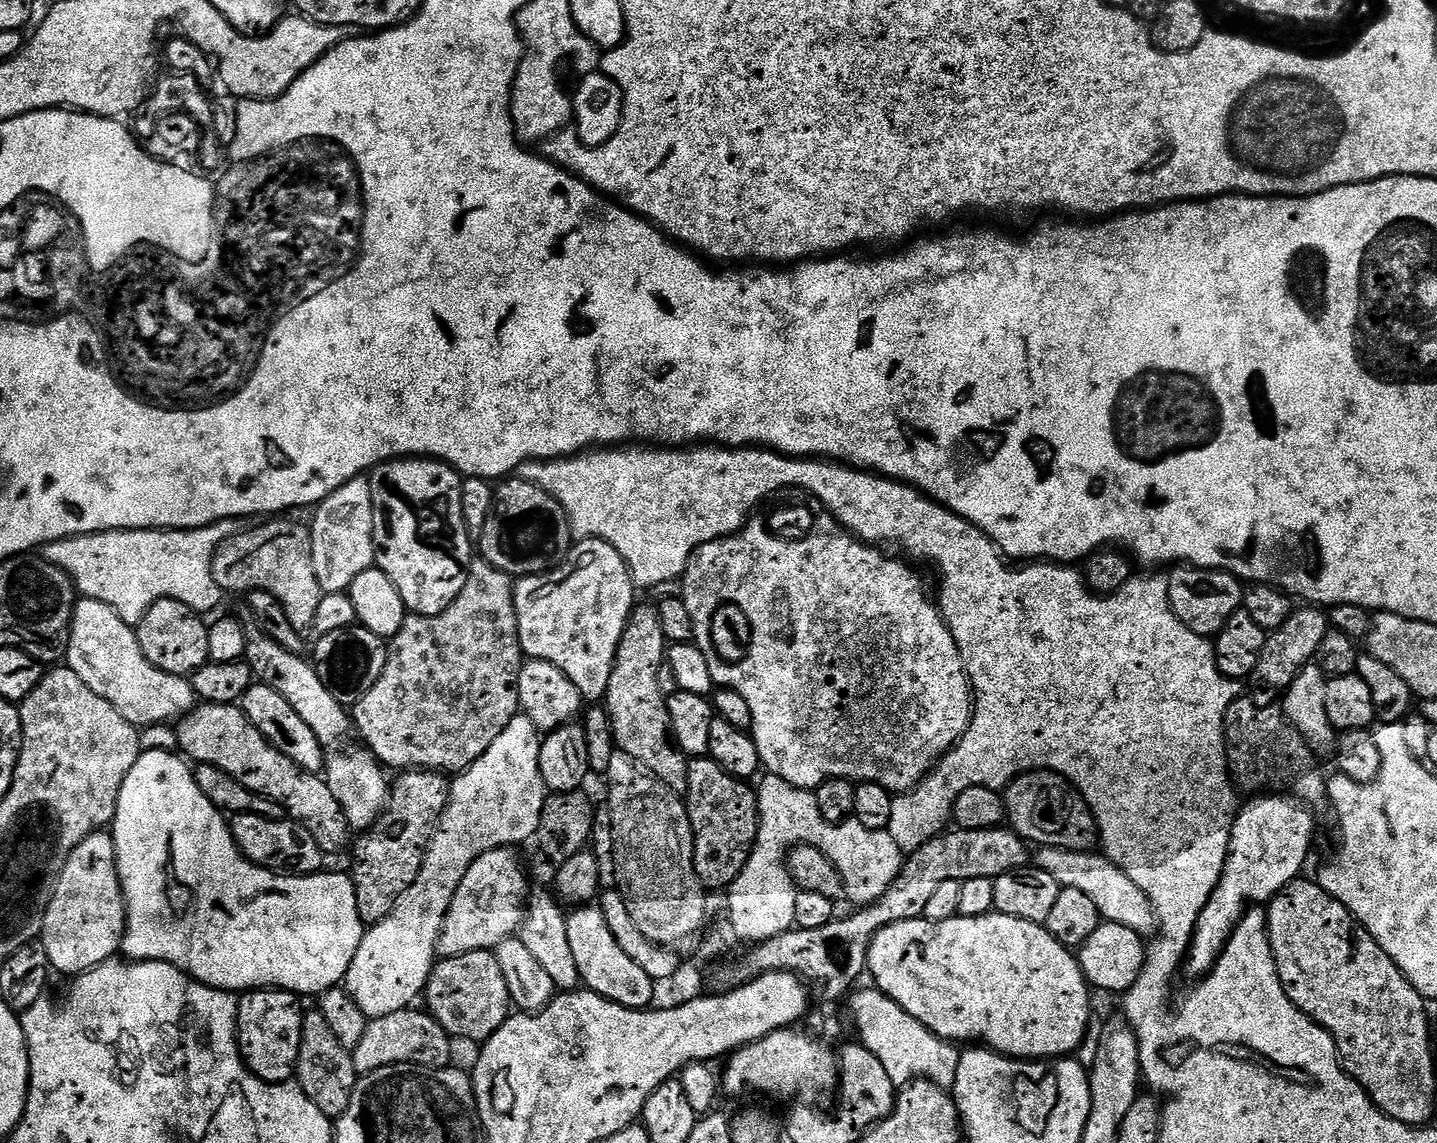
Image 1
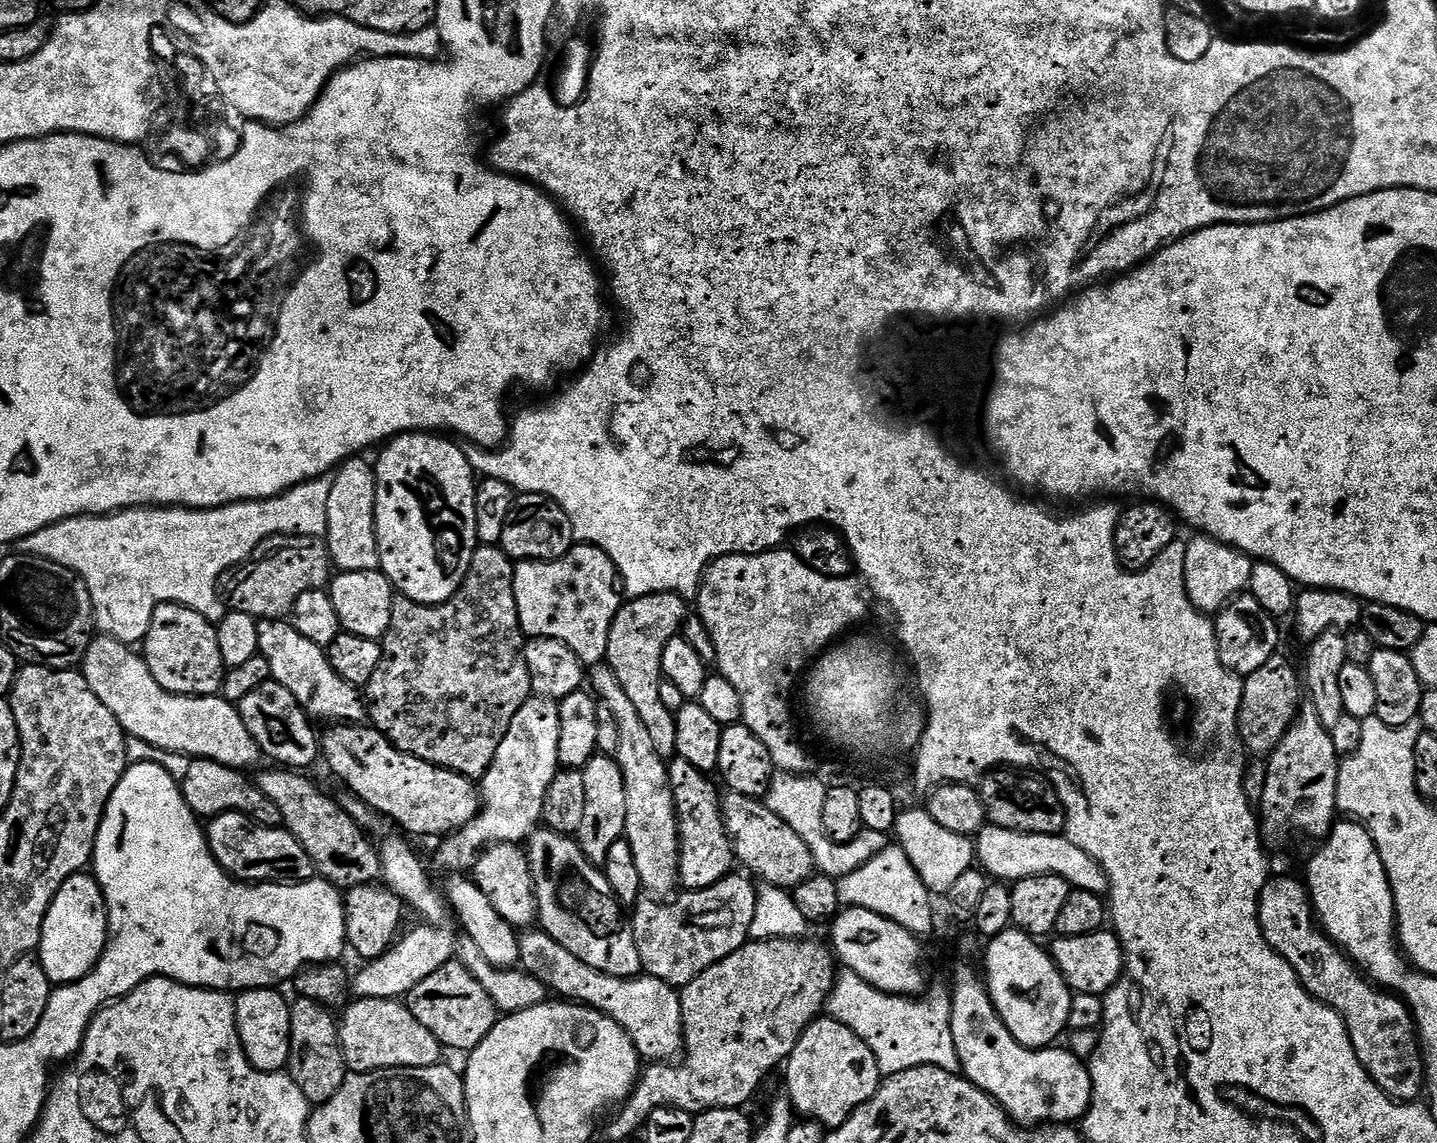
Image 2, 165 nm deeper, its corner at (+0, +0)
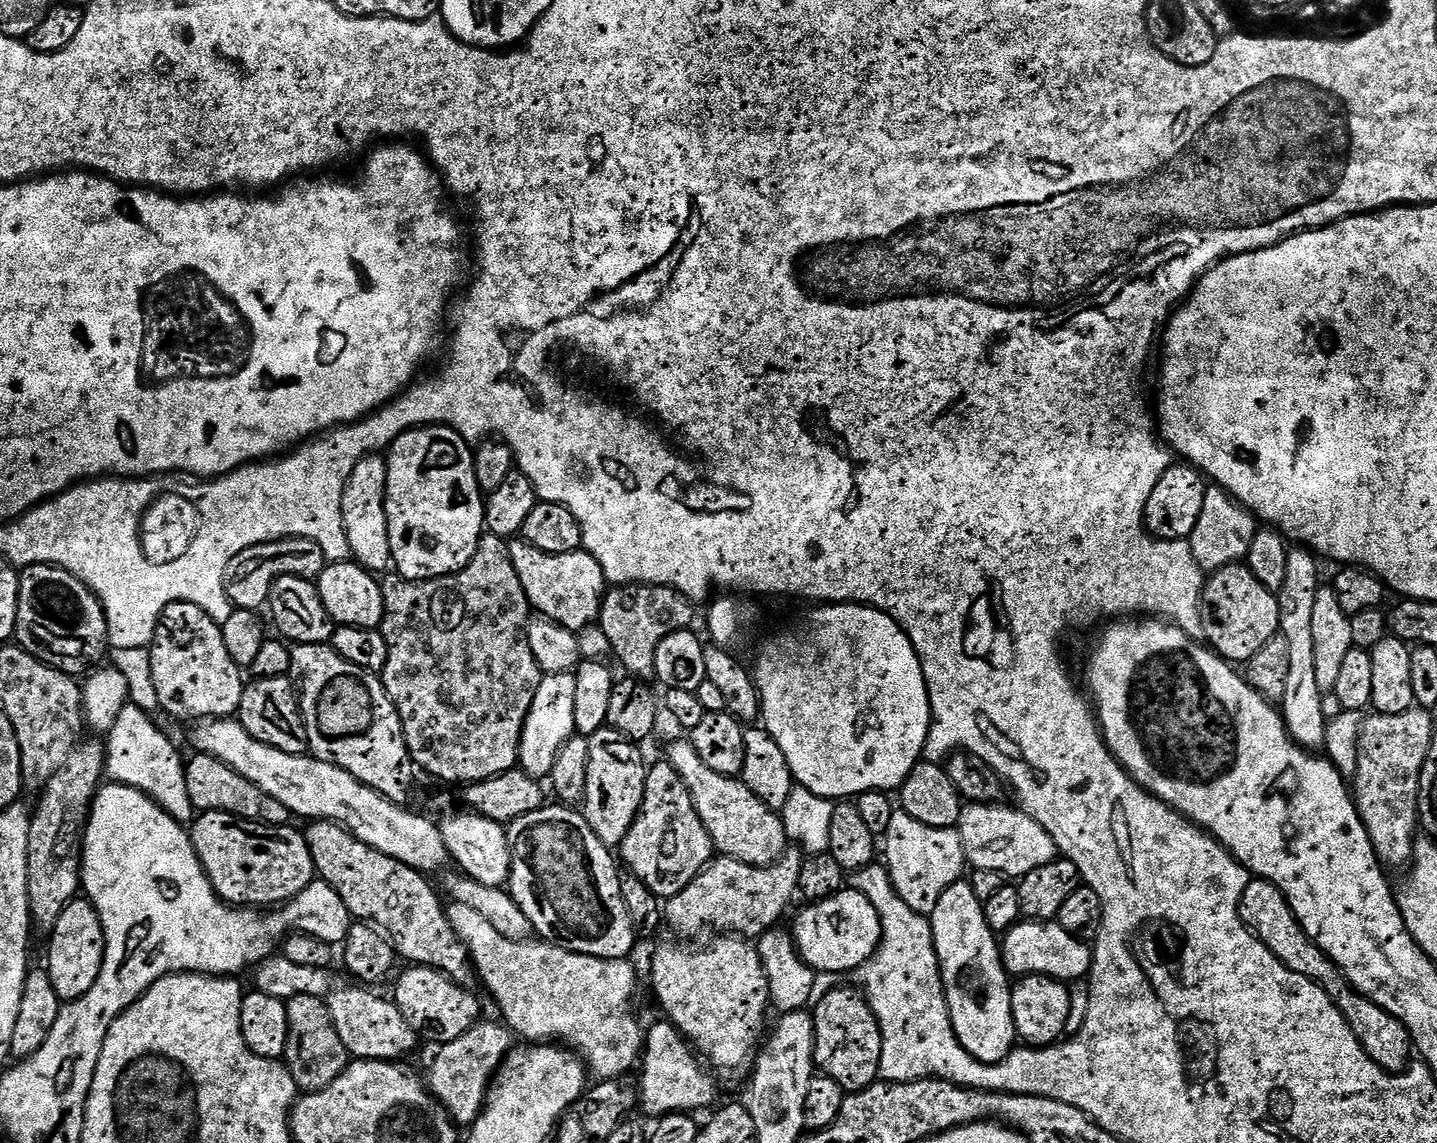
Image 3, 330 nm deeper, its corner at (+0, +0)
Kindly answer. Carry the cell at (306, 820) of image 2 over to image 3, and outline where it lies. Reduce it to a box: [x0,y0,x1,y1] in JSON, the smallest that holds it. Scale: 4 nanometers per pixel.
[307,820,474,985]

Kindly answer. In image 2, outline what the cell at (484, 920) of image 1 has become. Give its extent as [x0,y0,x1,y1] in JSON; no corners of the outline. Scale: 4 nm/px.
[350,922,458,1000]

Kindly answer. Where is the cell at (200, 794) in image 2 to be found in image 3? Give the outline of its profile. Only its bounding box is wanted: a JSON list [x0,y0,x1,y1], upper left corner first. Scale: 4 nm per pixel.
[184,754,289,828]

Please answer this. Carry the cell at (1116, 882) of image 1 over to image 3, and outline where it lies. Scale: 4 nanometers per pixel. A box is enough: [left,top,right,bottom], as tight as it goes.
[958,803,1057,878]

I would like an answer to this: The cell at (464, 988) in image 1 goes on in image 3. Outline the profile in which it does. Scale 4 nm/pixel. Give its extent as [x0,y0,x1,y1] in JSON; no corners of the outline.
[394,966,481,1045]

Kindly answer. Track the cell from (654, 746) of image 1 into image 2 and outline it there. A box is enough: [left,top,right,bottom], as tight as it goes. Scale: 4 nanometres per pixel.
[606,592,686,758]

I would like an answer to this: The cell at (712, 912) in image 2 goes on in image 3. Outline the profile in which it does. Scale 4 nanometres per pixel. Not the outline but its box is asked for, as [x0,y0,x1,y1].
[662,850,805,938]

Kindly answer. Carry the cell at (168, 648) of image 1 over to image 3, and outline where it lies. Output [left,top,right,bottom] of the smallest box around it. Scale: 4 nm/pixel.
[150,600,246,722]

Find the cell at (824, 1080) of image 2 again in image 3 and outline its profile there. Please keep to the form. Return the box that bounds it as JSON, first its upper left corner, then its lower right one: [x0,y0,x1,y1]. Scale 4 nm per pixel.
[811,987,882,1093]

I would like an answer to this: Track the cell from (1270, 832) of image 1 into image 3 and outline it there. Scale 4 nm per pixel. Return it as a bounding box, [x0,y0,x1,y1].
[1278,546,1328,750]

